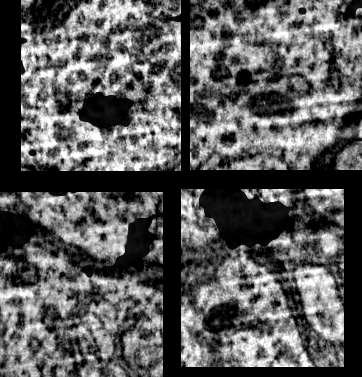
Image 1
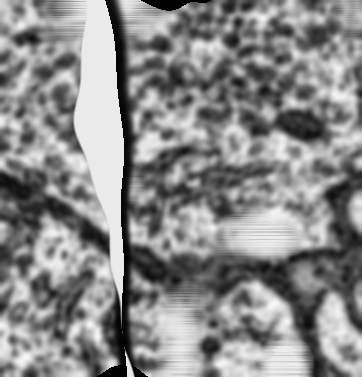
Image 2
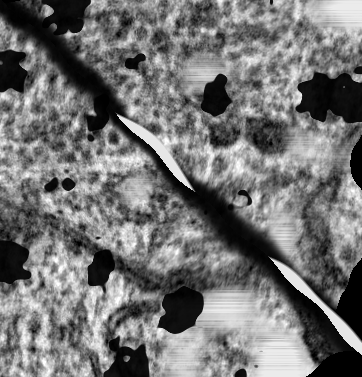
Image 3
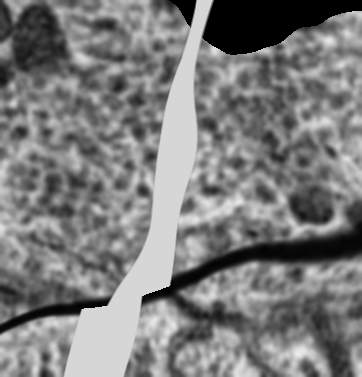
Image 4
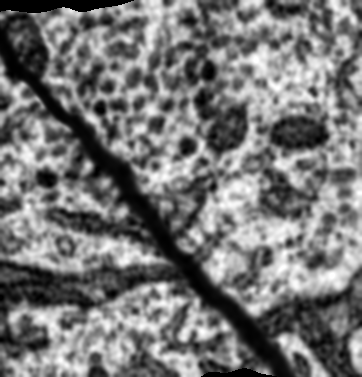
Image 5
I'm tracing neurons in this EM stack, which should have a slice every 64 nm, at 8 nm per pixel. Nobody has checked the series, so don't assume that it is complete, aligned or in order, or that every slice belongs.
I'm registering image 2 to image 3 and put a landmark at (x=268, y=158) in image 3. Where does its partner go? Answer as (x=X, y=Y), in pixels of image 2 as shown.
(x=311, y=150)

